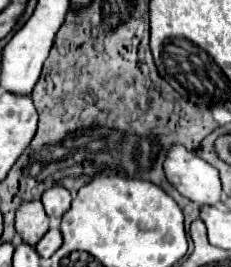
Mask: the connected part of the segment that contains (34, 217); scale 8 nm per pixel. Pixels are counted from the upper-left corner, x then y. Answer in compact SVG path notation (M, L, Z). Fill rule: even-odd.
M42 201L22 203L16 211L16 233L28 245L36 245L50 229L50 219L42 207Z

